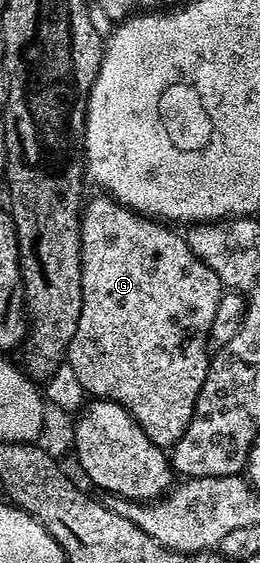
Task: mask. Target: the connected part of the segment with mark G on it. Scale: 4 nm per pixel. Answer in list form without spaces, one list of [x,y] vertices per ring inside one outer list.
[[[98,194],[95,200],[87,199],[82,210],[82,233],[80,242],[82,243],[82,309],[80,310],[80,322],[76,326],[76,334],[72,334],[70,347],[66,349],[66,360],[69,366],[76,372],[83,387],[85,395],[95,400],[111,400],[116,402],[127,414],[134,419],[148,434],[148,438],[155,446],[163,450],[173,449],[176,442],[188,430],[188,422],[192,422],[192,414],[196,406],[196,398],[204,386],[206,371],[210,369],[211,357],[206,356],[210,331],[212,330],[212,318],[215,317],[216,306],[219,305],[224,289],[220,278],[212,274],[196,254],[188,246],[185,235],[174,232],[173,227],[159,222],[153,218],[139,216],[137,212],[132,212],[119,204],[118,201],[110,199],[105,194]]]

